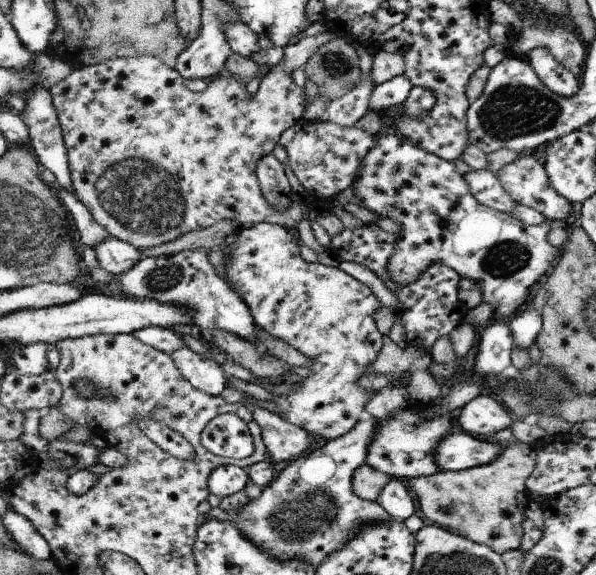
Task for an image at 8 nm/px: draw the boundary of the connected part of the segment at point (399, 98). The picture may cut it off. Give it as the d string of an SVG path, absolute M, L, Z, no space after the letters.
M405 74L396 76L372 90L368 108L371 111L385 112L393 105L404 103L413 87Z

